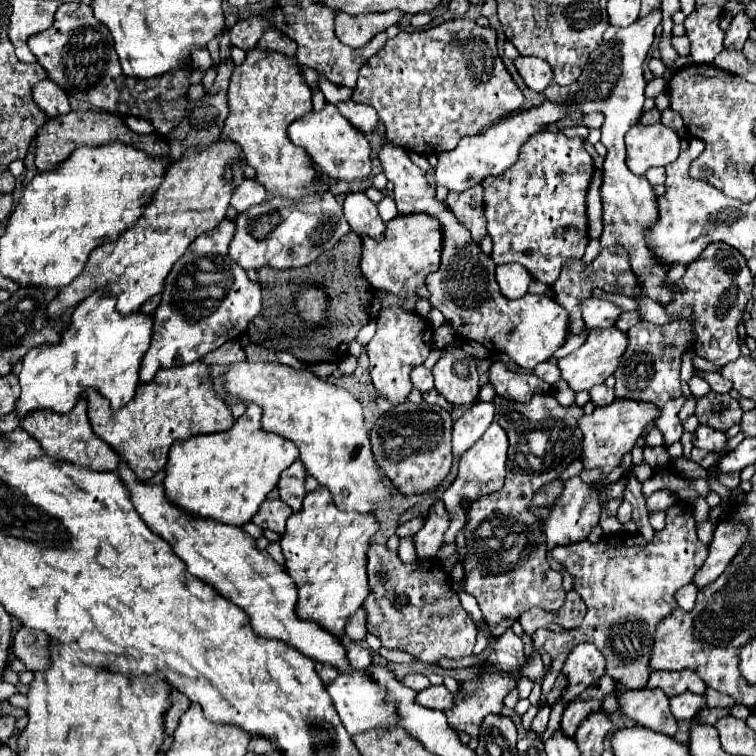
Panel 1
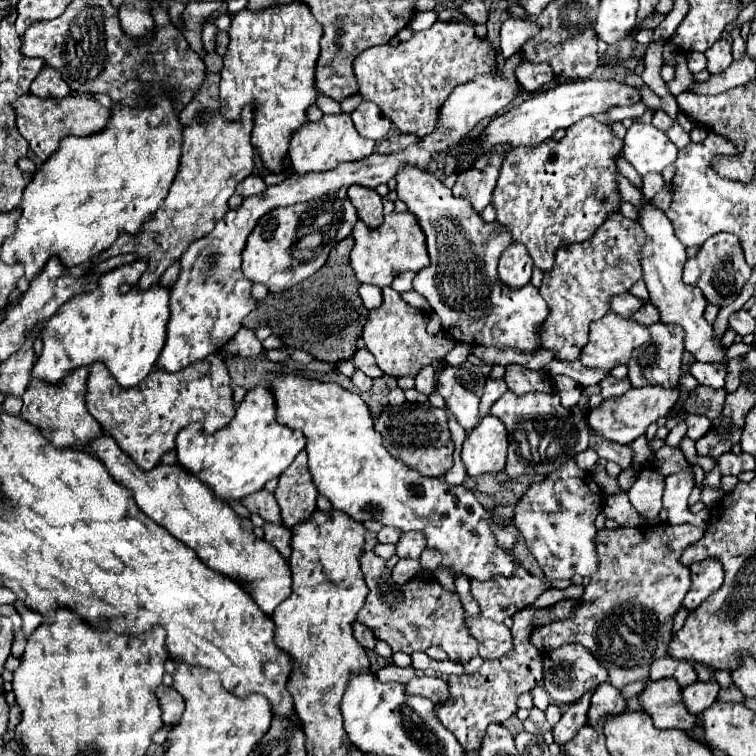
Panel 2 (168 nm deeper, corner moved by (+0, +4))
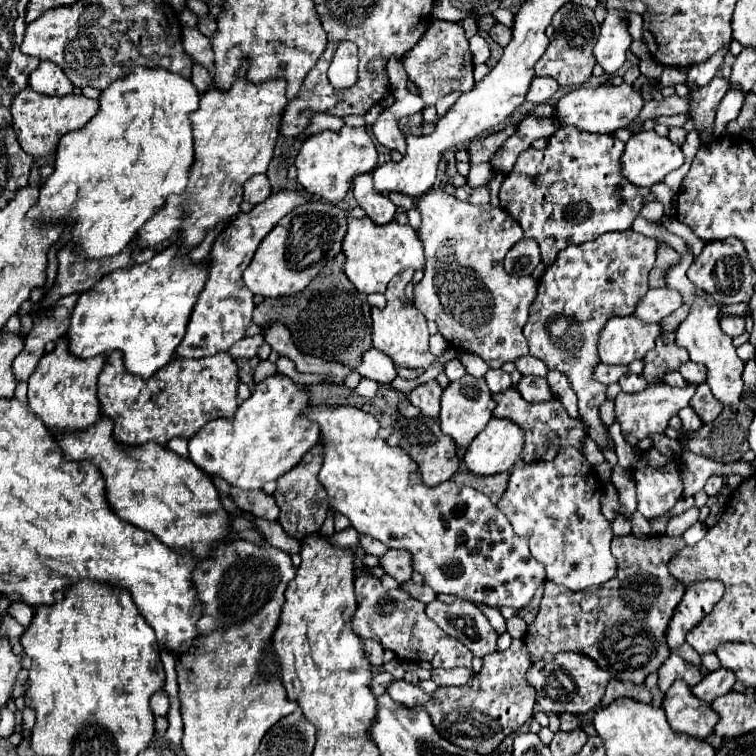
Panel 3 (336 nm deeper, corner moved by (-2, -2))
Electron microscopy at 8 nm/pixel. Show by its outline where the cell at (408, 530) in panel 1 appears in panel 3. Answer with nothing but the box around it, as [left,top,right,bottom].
[360,537,388,557]

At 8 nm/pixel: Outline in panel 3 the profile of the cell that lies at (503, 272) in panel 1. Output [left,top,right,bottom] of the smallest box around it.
[504,237,542,275]

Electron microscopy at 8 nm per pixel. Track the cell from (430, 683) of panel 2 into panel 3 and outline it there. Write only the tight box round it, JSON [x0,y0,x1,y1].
[388,681,430,707]

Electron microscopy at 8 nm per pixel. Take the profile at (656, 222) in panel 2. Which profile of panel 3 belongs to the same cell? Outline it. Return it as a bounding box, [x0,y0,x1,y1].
[666,255,744,413]

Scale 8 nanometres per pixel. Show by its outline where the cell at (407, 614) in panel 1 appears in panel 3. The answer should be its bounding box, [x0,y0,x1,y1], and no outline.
[352,573,472,669]

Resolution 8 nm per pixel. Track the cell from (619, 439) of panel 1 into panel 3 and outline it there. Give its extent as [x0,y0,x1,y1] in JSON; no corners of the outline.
[616,383,696,439]

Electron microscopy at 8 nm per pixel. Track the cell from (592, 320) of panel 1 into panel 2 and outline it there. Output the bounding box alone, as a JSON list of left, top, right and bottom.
[610,293,644,317]

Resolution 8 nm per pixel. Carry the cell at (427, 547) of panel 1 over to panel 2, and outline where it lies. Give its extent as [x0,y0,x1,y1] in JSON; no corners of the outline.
[398,531,426,559]

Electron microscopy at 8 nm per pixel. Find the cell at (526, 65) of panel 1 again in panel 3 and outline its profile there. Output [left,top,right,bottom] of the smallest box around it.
[526,77,558,103]

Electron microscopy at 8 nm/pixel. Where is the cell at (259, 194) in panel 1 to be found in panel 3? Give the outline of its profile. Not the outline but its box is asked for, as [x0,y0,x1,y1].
[244,175,270,203]

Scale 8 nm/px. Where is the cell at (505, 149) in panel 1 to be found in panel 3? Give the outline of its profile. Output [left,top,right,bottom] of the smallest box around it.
[556,83,644,133]

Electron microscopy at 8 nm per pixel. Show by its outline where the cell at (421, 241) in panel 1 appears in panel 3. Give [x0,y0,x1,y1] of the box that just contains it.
[342,217,424,293]

